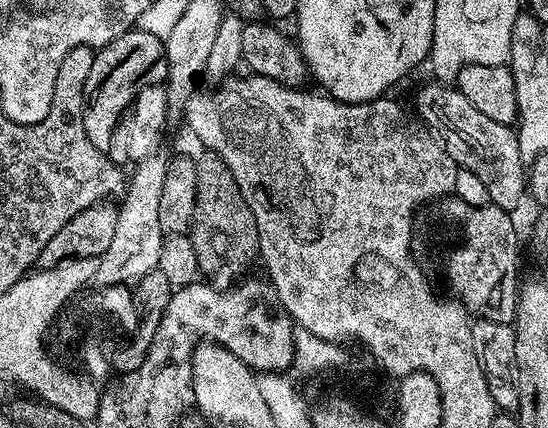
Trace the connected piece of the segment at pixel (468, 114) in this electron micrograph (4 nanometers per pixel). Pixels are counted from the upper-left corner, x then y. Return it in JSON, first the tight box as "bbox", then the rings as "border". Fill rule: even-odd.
{"bbox":[415,81,526,212],"border":[[[431,81],[416,91],[415,114],[435,133],[443,143],[451,159],[459,160],[482,181],[489,193],[489,204],[503,211],[515,212],[520,198],[526,195],[526,165],[518,153],[518,137],[515,130],[486,117],[466,101],[455,86],[444,81]],[[460,127],[464,127],[464,140],[460,143]]]}

